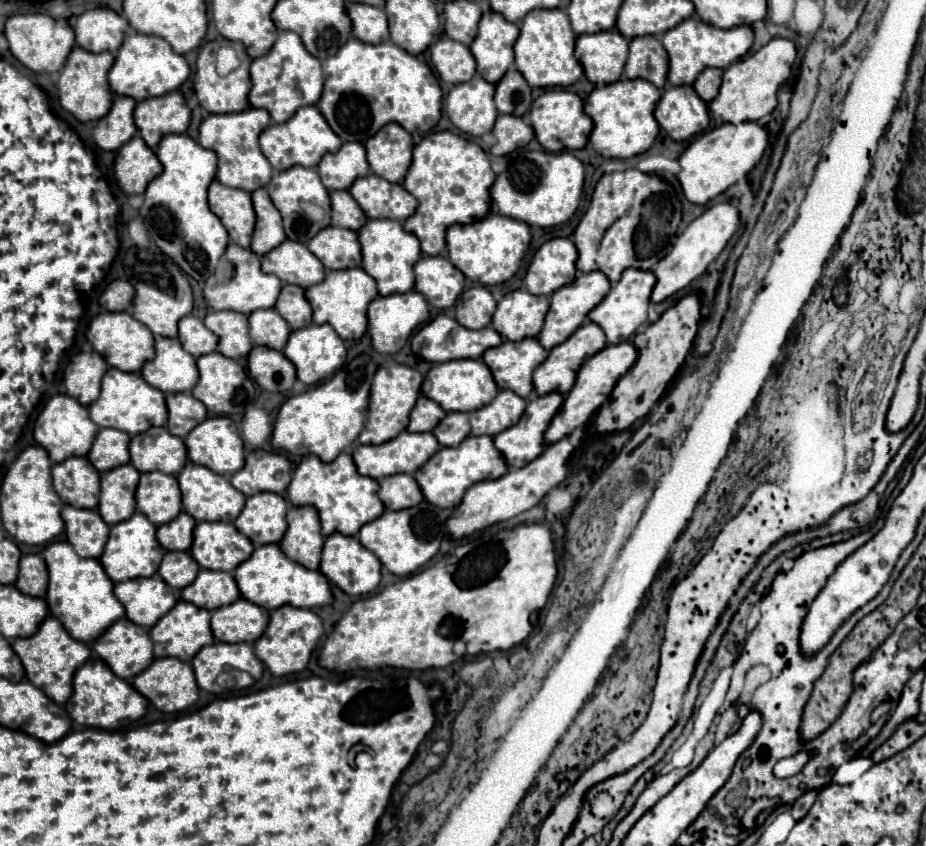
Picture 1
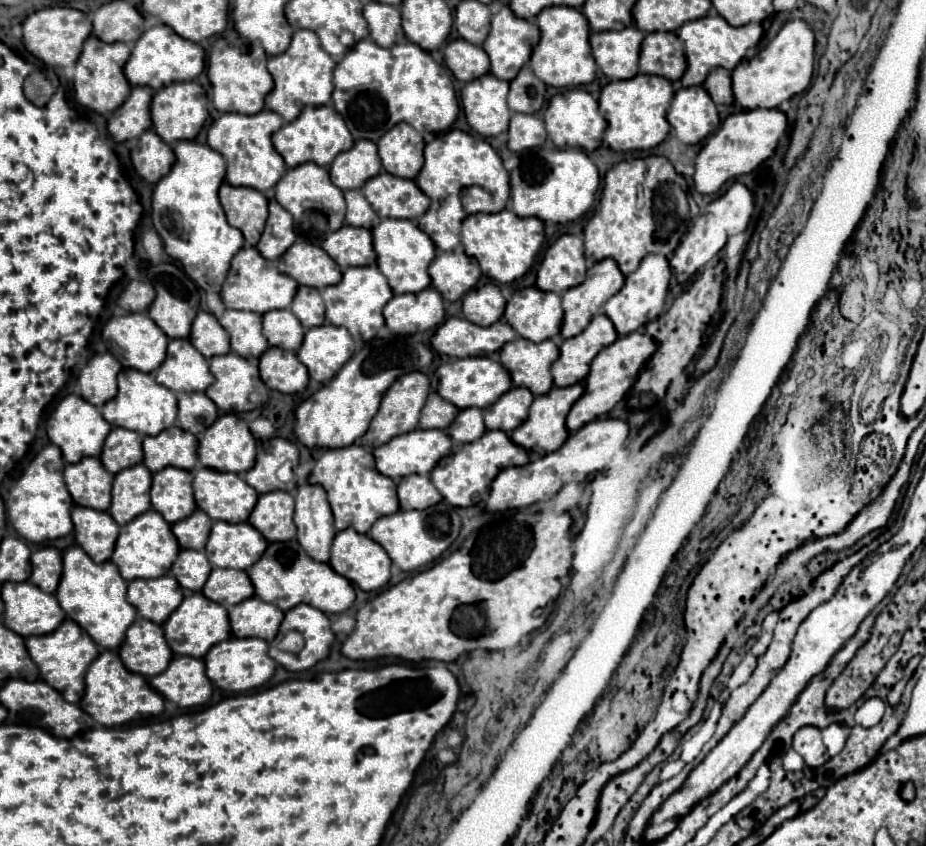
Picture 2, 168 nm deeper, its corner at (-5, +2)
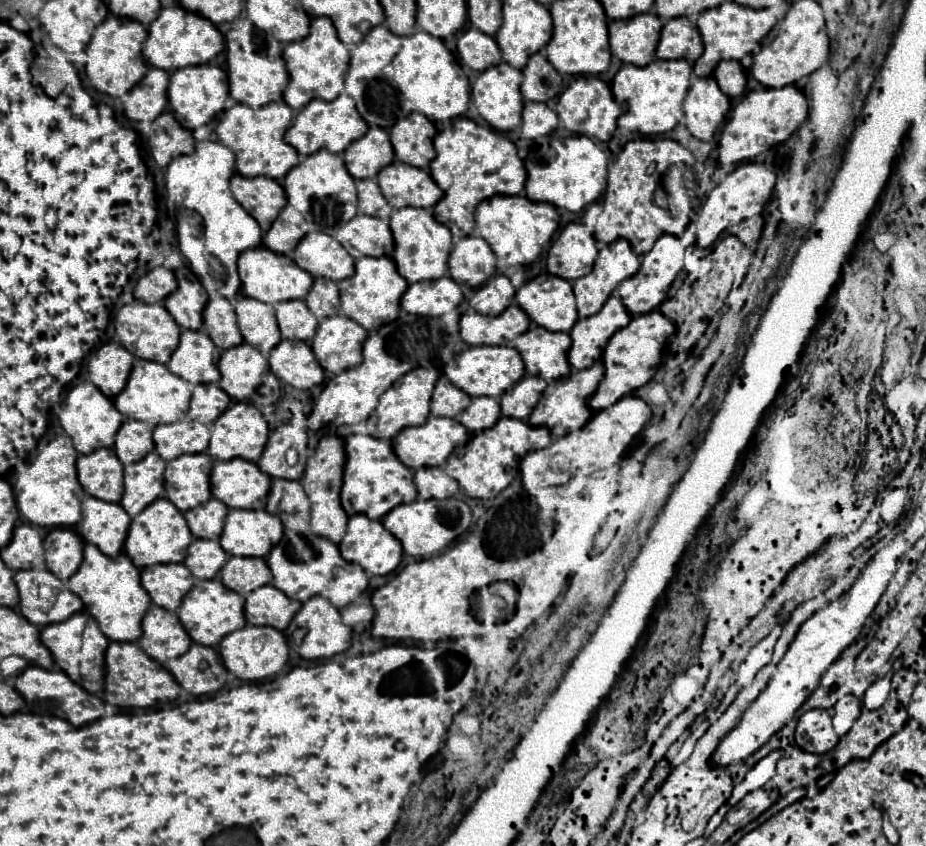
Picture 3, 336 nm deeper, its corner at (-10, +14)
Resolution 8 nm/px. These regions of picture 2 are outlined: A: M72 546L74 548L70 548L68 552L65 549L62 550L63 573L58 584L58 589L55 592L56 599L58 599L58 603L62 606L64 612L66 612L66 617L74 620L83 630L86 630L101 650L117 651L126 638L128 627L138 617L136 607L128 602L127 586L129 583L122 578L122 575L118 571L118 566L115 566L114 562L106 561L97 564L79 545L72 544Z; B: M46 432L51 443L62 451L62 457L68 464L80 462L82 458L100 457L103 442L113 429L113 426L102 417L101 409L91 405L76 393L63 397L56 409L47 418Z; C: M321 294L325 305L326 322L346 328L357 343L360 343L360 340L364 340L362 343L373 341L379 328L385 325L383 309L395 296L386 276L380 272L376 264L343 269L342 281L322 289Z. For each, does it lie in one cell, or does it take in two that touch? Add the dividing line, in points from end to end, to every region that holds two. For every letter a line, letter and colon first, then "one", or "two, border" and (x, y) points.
A: one
B: one
C: one

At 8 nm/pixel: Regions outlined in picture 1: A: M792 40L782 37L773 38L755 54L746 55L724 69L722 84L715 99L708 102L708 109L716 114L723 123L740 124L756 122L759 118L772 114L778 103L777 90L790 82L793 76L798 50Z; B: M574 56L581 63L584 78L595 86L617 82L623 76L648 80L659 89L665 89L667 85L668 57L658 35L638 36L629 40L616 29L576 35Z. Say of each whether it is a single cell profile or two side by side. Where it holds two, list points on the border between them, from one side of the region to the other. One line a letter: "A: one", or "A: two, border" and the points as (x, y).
A: one
B: two, border (629, 40), (627, 42), (627, 57), (623, 75)

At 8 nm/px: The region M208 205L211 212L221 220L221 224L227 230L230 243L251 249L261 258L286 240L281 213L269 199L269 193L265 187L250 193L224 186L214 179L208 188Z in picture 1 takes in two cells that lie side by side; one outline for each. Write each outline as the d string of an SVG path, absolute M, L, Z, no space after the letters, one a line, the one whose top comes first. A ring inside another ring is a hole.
M214 179L208 188L208 205L211 212L221 220L221 224L227 230L230 243L237 244L241 248L250 249L256 221L251 193L224 186Z
M265 187L254 190L251 193L251 199L256 221L250 249L262 258L264 254L268 254L286 240L286 234L283 229L281 213L269 199L269 193Z

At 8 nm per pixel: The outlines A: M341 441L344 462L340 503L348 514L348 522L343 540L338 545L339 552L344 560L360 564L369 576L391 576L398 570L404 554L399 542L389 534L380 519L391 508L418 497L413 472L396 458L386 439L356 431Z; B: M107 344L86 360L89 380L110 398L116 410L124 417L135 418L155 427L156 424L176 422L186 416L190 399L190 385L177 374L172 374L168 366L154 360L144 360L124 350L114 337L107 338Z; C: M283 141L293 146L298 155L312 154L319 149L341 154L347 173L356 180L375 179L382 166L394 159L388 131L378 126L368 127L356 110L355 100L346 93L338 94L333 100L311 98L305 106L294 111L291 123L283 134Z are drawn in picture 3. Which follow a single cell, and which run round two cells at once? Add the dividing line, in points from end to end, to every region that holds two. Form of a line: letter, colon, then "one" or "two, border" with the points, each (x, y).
A: two, border (348, 517), (355, 513), (364, 513), (372, 519), (379, 520)
B: two, border (136, 357), (130, 365), (126, 382), (111, 400)
C: two, border (368, 127), (361, 136), (357, 137), (340, 153)

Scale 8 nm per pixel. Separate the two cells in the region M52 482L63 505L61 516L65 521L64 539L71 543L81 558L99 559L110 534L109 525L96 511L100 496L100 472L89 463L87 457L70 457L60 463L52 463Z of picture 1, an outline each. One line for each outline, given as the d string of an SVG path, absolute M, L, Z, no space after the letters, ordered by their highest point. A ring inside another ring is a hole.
M70 457L60 463L52 463L52 482L62 505L80 509L96 509L100 496L100 472L89 463L87 457Z
M64 505L61 516L65 521L64 539L71 543L78 556L99 559L109 537L110 527L96 509Z

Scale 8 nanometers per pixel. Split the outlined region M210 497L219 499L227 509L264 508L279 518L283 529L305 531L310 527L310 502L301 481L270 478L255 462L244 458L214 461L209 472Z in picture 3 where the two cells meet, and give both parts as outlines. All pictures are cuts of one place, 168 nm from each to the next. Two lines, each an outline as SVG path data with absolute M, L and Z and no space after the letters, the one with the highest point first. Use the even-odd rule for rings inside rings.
M244 458L214 461L209 472L209 493L210 497L219 499L227 509L264 508L271 482L272 478L261 472L255 462L244 460Z
M274 478L266 496L264 510L279 518L283 529L309 529L310 502L301 481Z

